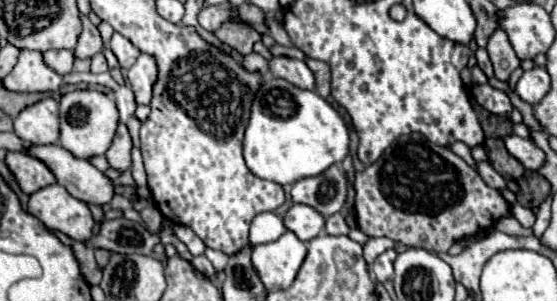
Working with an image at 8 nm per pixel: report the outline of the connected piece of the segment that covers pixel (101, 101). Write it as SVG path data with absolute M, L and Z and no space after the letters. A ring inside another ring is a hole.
M87 89L87 91L73 91L65 93L59 101L61 105L61 137L59 145L71 151L79 159L91 159L95 155L105 155L107 149L113 143L117 123L119 123L119 113L113 103L105 93Z

